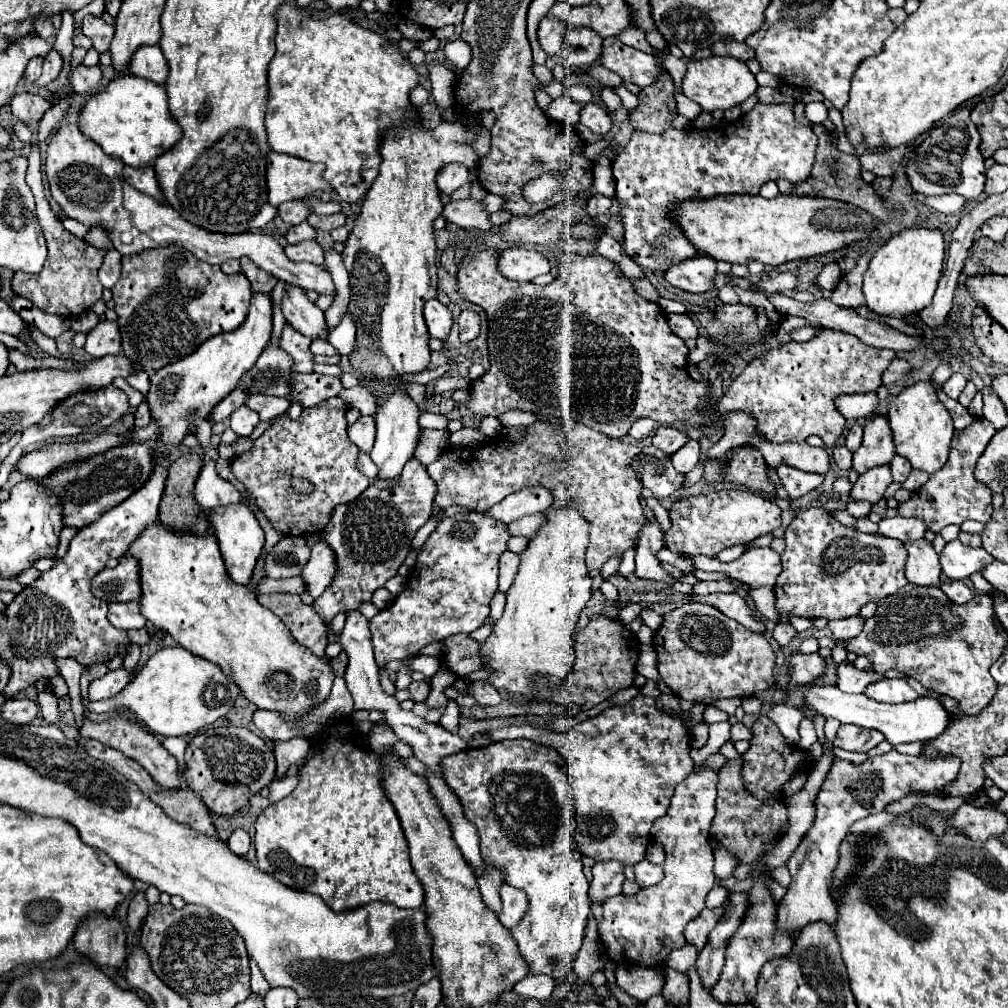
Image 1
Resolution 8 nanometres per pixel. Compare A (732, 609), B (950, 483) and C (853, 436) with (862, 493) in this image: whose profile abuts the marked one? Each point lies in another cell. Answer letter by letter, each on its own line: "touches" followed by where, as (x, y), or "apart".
A: apart
B: apart
C: apart

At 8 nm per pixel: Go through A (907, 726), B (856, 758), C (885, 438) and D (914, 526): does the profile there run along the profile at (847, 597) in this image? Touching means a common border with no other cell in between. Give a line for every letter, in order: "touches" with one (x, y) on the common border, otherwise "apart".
A: apart
B: apart
C: apart
D: touches (891, 537)

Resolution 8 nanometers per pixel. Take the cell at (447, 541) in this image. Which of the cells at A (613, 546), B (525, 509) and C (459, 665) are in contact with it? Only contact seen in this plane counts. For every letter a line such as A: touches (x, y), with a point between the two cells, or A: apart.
A: touches (477, 512)
B: touches (496, 519)
C: touches (456, 634)

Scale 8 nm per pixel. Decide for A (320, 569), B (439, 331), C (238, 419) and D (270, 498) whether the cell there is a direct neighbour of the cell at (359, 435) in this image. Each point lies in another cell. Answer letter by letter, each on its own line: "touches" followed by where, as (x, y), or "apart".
A: apart
B: apart
C: apart
D: touches (352, 441)

